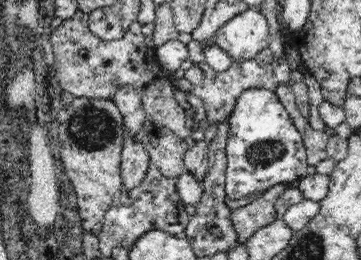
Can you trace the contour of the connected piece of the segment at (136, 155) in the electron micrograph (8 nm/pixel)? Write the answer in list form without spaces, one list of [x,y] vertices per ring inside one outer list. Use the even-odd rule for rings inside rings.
[[[132,136],[125,138],[121,153],[123,191],[134,189],[146,177],[151,158],[142,142],[136,142]]]

